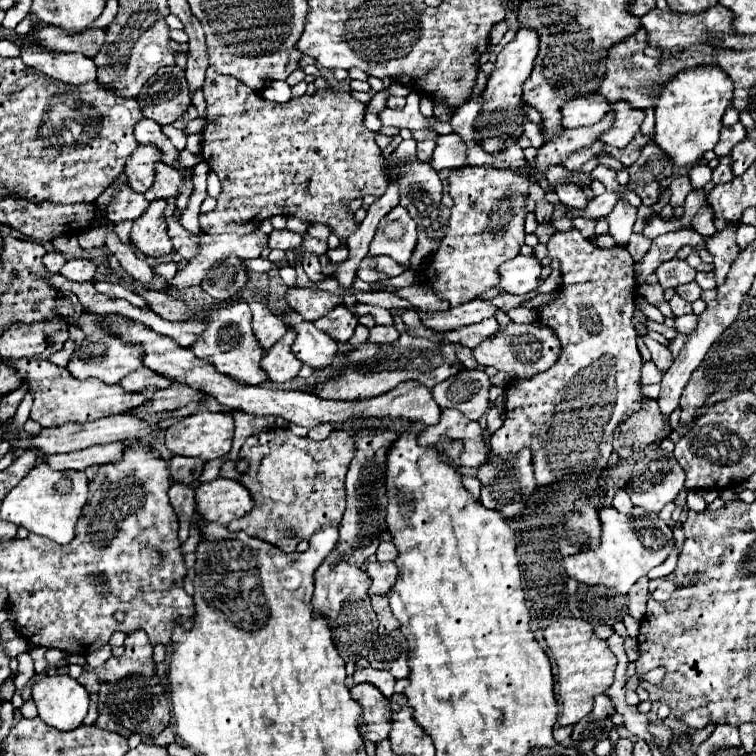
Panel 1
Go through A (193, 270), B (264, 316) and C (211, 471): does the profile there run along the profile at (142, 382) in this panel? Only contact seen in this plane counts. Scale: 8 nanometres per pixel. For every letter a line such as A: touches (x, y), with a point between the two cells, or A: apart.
A: apart
B: apart
C: apart

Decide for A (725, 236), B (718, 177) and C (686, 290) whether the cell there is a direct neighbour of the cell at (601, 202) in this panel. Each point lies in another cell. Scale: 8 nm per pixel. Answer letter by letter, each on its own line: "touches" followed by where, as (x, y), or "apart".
A: apart
B: apart
C: apart

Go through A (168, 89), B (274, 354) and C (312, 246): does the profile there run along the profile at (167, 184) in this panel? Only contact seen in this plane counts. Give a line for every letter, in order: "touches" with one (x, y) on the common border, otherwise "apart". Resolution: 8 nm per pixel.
A: apart
B: apart
C: apart

